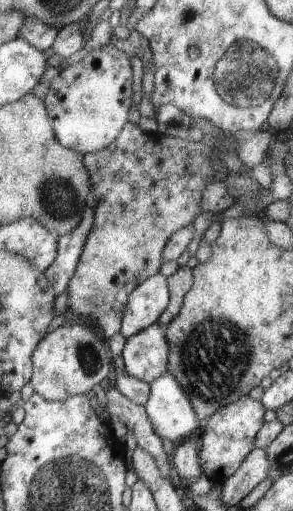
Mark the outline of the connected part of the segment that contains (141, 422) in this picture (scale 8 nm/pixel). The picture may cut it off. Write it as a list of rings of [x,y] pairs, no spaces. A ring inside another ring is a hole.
[[[113,383],[106,385],[106,388],[108,400],[106,412],[112,416],[112,420],[119,421],[133,433],[137,445],[155,457],[161,474],[170,479],[174,466],[164,450],[162,438],[155,432],[145,406],[127,398]]]

